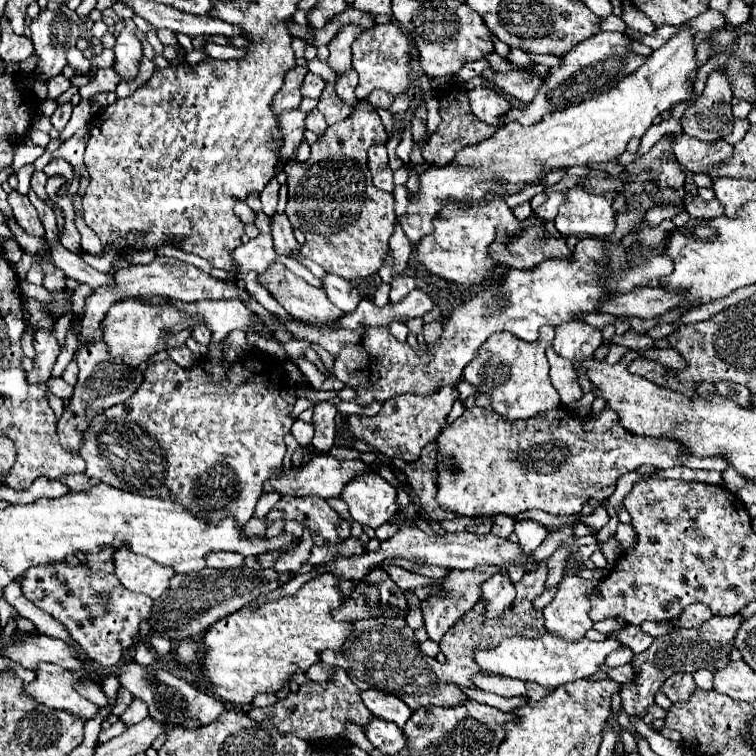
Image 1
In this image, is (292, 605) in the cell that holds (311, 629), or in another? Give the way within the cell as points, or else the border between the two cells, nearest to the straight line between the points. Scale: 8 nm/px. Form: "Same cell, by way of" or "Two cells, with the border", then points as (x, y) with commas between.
Same cell, by way of (296, 621)

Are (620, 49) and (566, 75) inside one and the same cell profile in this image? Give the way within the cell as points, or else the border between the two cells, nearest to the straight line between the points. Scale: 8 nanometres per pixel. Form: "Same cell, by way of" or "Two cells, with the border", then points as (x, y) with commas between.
Same cell, by way of (578, 56)

